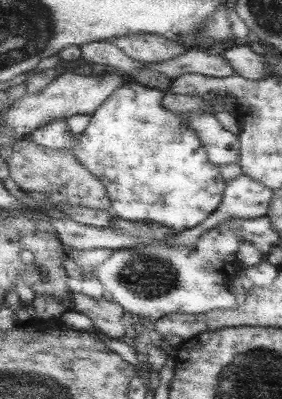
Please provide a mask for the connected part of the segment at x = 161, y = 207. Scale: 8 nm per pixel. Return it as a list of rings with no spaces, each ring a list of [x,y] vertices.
[[[130,81],[114,93],[92,114],[91,122],[80,138],[69,130],[67,119],[49,123],[37,129],[30,138],[36,145],[55,150],[72,150],[92,173],[105,183],[112,200],[114,215],[122,219],[161,223],[176,231],[186,231],[202,225],[222,203],[227,181],[220,167],[209,158],[209,152],[202,144],[197,131],[189,127],[182,114],[168,111],[163,100],[165,94],[158,88],[151,88]]]

